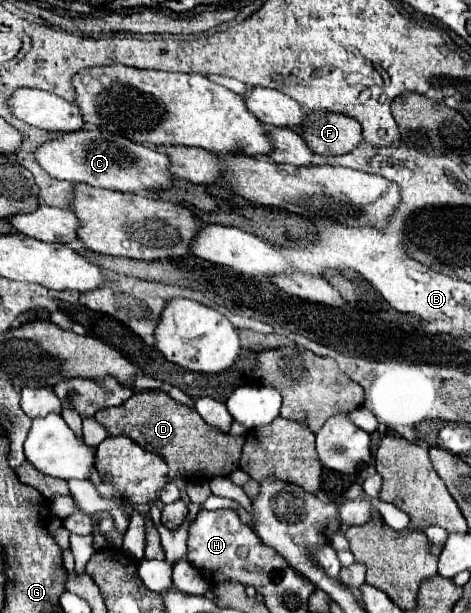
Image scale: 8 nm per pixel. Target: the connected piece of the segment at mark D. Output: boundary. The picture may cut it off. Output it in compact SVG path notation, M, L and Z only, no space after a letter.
M153 389L135 391L123 405L97 411L95 419L109 429L109 435L127 435L141 447L147 447L147 451L159 453L169 465L169 479L179 471L183 471L189 481L197 481L201 477L227 477L239 467L245 443L245 437L233 437L211 427L195 409L175 401L169 393Z

